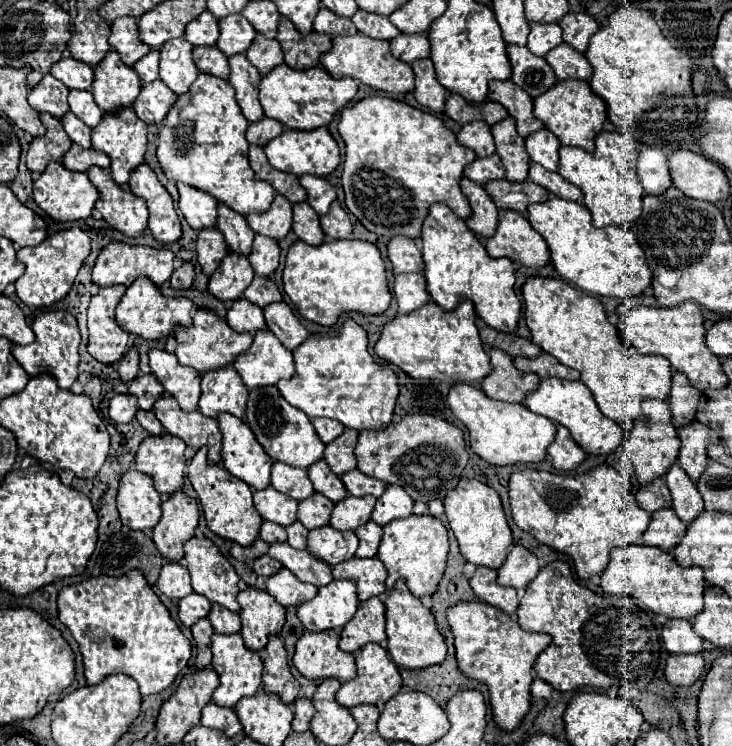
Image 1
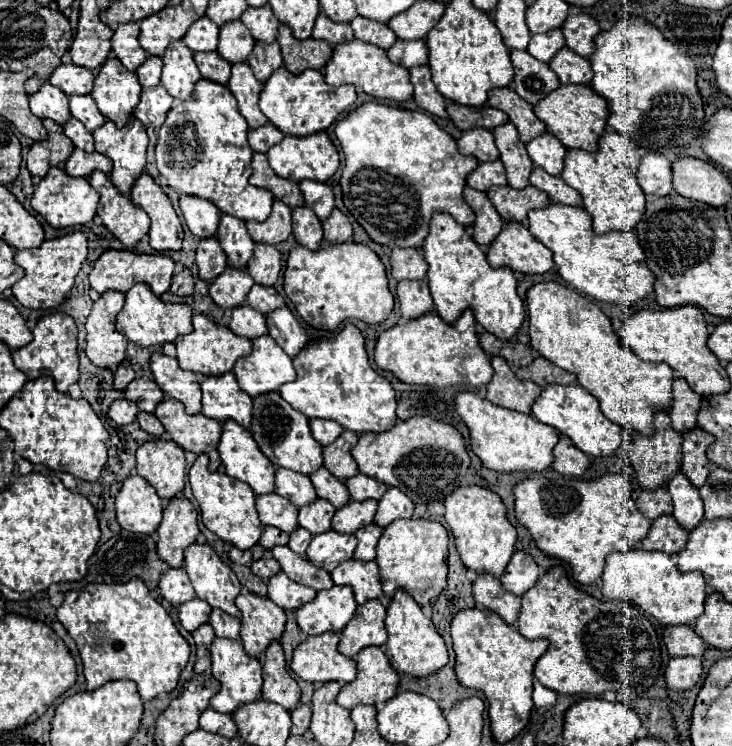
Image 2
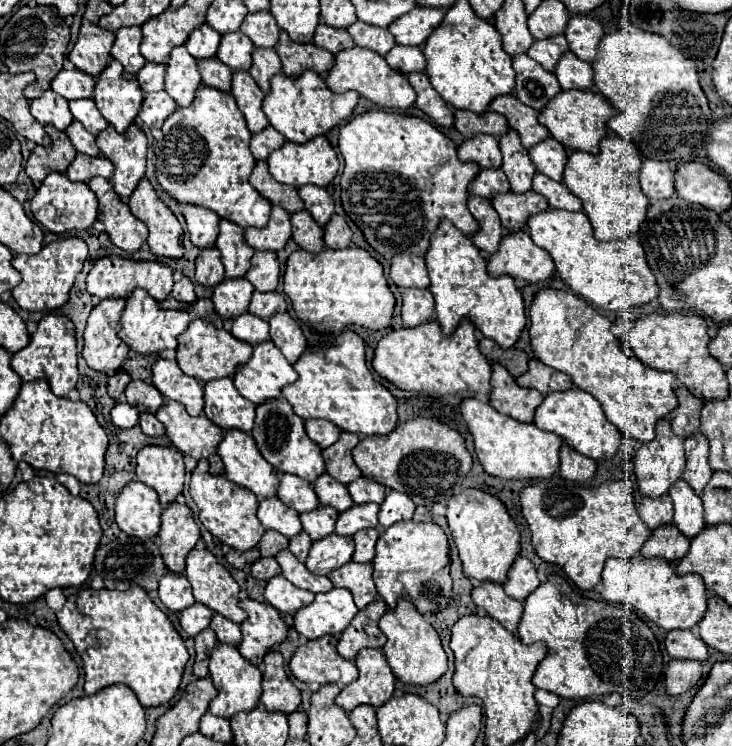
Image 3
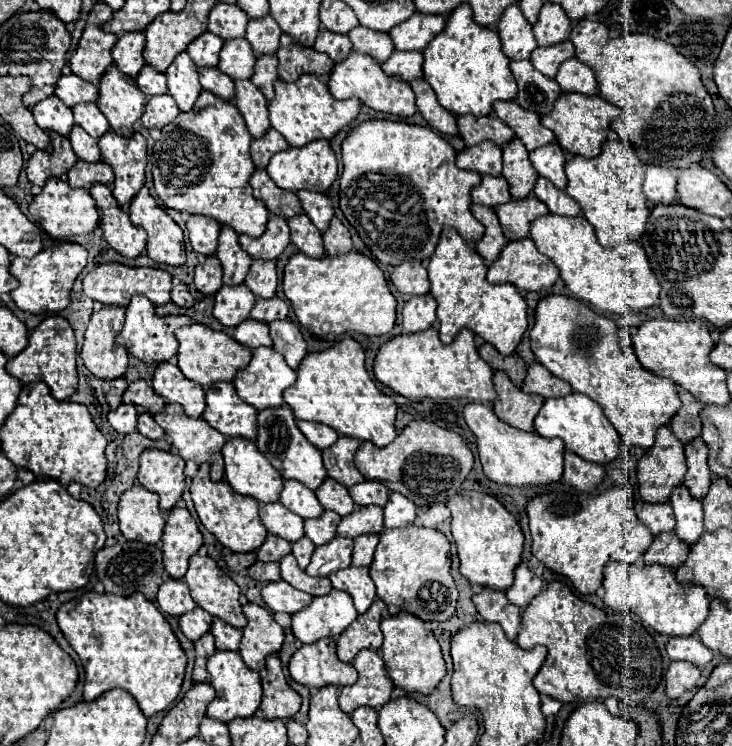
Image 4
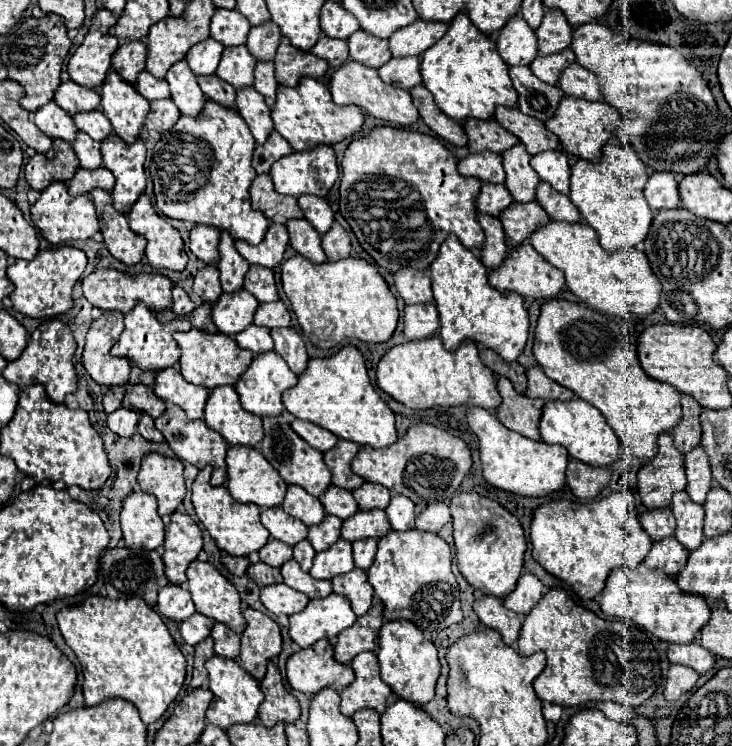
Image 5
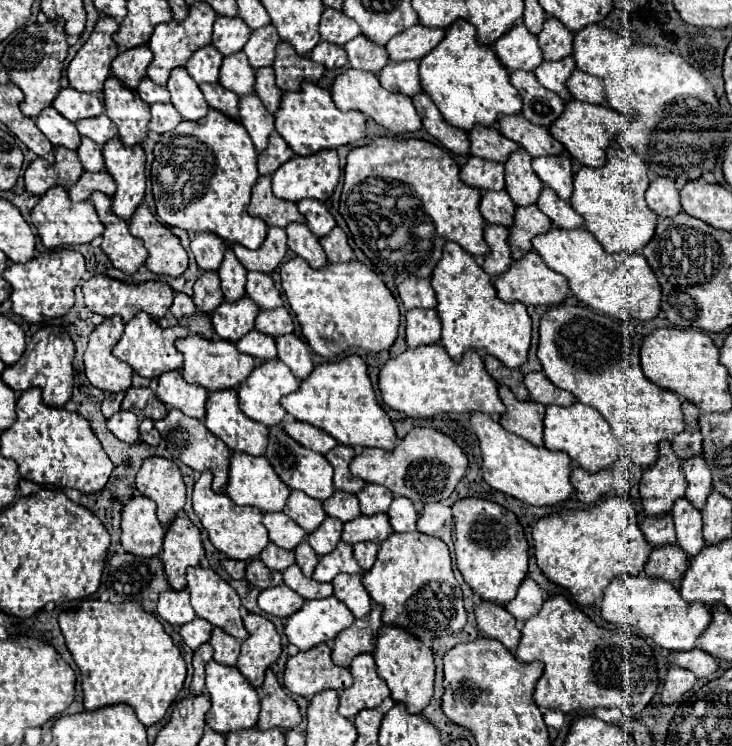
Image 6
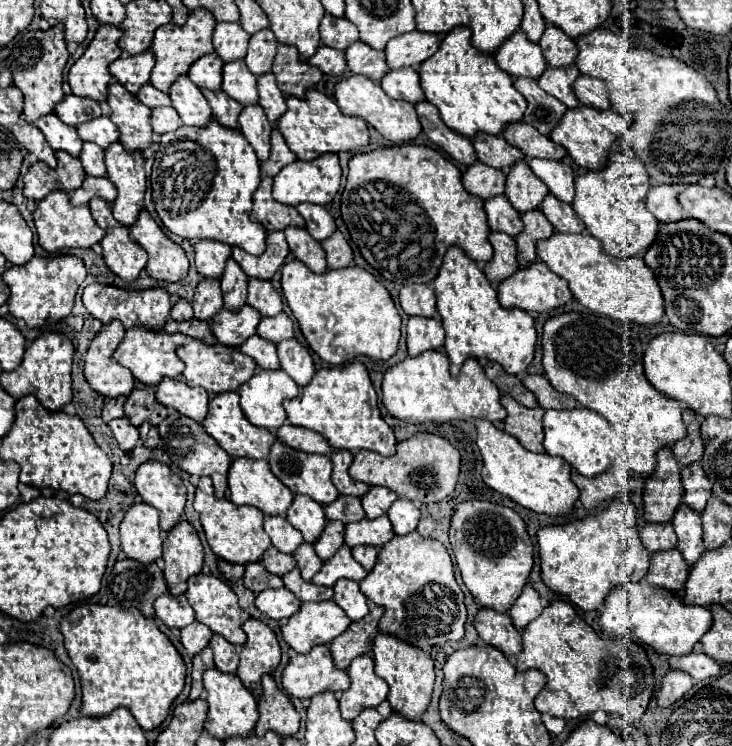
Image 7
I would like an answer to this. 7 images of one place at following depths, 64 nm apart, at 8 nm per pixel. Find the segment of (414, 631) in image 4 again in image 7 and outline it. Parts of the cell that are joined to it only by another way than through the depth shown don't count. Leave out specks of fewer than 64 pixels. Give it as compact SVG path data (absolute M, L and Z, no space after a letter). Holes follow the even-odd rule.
M378 634L374 638L374 668L376 674L386 680L386 684L390 686L388 692L388 702L392 706L394 712L406 716L408 720L420 720L420 716L426 712L430 698L432 698L432 686L434 686L434 662L428 654L424 654L420 648L414 648L406 642L400 642L398 638L386 636L386 634Z

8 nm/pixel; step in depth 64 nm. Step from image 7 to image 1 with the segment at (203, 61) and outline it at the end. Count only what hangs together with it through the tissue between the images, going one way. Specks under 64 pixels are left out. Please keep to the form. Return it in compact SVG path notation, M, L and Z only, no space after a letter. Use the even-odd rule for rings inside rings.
M206 10L186 26L184 38L192 46L214 46L218 40L218 20Z

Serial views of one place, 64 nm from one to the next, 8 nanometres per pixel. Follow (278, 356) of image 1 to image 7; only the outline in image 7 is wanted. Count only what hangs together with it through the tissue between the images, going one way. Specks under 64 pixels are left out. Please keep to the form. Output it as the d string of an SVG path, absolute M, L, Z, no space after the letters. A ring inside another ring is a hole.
M258 370L238 392L244 416L258 428L274 432L286 422L282 402L300 396L300 386L282 370Z

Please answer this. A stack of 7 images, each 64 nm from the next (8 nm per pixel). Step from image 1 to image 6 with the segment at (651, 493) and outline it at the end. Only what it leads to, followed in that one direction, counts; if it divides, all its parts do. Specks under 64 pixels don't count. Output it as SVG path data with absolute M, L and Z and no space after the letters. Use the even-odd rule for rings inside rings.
M656 516L656 518L646 518L640 524L640 530L644 534L644 538L648 540L648 544L652 548L658 546L666 546L666 544L674 544L676 542L676 532L674 532L674 522L672 516Z

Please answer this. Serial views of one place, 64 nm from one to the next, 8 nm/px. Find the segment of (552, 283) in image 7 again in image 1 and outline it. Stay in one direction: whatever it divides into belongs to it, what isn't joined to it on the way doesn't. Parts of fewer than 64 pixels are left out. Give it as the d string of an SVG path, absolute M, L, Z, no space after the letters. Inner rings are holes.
M504 212L498 230L486 242L486 250L494 258L510 258L528 268L544 268L550 262L550 252L530 222L518 212Z

